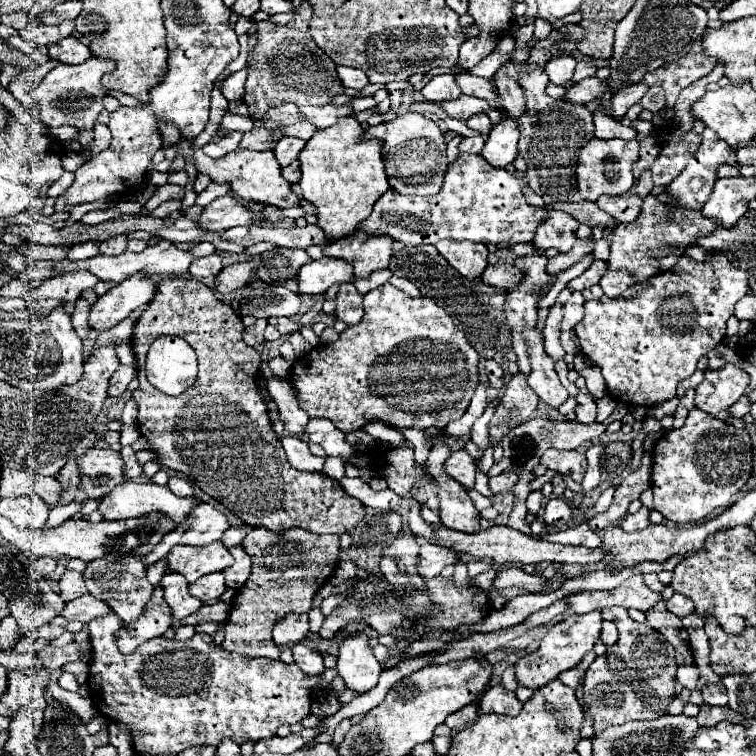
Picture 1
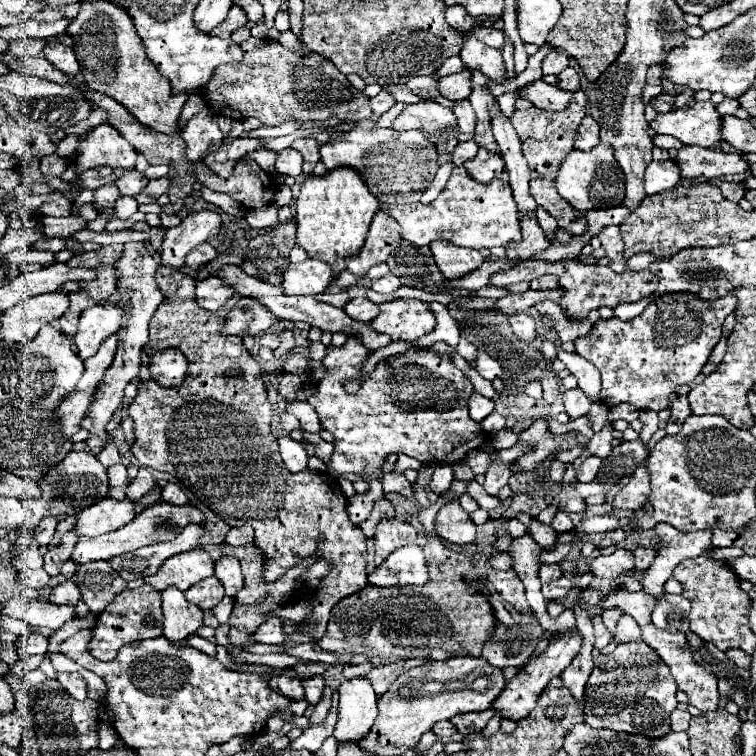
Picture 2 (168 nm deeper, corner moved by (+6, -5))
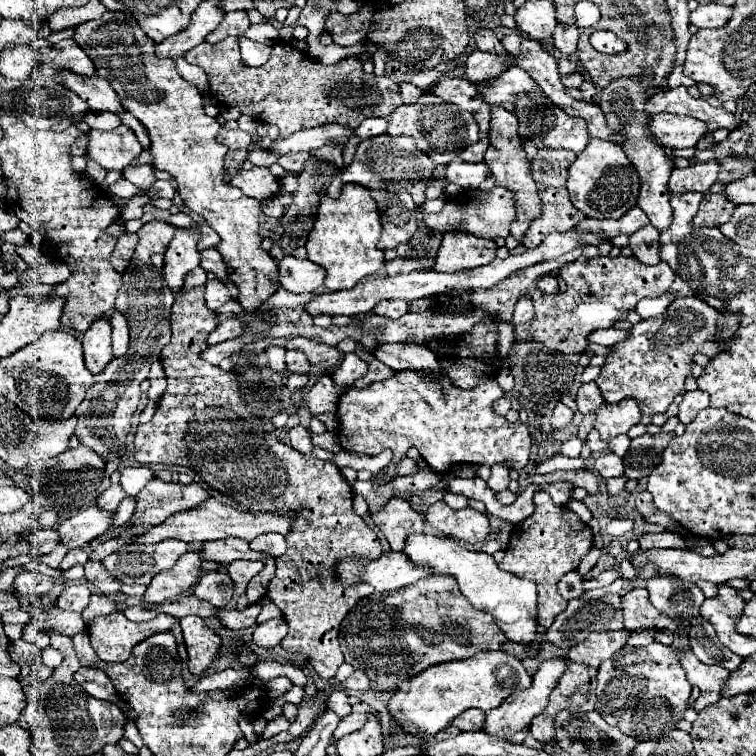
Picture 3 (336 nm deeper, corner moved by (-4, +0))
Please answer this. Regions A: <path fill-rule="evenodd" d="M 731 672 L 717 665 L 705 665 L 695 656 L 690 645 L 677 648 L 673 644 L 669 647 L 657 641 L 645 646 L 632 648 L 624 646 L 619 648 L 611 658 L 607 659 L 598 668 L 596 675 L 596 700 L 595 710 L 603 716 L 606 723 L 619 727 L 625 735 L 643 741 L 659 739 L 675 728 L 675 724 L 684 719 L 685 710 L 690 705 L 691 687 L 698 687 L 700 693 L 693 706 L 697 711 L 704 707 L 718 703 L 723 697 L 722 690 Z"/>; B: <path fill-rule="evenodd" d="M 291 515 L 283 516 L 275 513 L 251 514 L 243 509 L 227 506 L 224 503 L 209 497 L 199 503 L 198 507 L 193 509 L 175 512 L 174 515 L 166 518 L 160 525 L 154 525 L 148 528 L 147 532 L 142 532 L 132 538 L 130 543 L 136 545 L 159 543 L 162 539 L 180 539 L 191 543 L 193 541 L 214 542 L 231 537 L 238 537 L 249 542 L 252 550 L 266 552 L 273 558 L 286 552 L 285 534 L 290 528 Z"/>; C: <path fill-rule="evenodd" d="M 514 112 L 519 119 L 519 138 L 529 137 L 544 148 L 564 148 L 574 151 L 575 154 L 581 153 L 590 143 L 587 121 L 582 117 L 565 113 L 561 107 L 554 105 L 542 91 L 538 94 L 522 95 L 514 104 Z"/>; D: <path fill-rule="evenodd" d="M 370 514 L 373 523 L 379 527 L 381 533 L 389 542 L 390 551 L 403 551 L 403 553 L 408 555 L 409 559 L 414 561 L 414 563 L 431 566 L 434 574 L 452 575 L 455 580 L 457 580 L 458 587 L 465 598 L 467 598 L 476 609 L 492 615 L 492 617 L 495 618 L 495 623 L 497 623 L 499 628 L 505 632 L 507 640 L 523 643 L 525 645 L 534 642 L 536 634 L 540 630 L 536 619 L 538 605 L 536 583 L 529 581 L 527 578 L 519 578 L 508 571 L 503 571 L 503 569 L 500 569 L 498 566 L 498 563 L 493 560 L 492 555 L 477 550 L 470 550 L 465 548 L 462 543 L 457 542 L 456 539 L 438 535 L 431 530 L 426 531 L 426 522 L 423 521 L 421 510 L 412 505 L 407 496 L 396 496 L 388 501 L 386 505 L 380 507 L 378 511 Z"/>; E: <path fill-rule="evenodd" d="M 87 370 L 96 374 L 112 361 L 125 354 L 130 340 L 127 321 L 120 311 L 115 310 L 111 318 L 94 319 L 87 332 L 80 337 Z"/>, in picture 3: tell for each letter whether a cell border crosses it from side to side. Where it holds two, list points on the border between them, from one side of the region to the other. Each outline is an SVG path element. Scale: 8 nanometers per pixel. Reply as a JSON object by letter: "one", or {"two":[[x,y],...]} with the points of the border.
{"A":{"two":[[670,646],[670,649],[678,659],[679,666],[685,673],[686,679],[692,685]]},"B":{"two":[[283,535],[279,532],[270,531],[255,536],[249,542]]},"C":"one","D":{"two":[[425,531],[412,534],[405,541],[403,550]]},"E":{"two":[[110,319],[111,354],[114,357]]}}

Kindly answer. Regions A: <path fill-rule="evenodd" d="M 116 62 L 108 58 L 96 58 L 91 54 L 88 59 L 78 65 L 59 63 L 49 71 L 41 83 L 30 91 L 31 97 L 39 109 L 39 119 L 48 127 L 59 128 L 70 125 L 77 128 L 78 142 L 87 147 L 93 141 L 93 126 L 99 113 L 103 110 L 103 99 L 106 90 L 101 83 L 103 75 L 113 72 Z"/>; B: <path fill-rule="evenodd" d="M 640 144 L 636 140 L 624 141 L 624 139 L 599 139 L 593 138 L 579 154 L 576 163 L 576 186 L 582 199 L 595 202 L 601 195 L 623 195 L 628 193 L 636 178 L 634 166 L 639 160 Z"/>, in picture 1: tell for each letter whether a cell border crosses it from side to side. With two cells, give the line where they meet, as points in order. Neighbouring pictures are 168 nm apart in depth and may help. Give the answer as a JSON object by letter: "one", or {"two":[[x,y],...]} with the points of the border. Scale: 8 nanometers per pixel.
{"A":"one","B":"one"}

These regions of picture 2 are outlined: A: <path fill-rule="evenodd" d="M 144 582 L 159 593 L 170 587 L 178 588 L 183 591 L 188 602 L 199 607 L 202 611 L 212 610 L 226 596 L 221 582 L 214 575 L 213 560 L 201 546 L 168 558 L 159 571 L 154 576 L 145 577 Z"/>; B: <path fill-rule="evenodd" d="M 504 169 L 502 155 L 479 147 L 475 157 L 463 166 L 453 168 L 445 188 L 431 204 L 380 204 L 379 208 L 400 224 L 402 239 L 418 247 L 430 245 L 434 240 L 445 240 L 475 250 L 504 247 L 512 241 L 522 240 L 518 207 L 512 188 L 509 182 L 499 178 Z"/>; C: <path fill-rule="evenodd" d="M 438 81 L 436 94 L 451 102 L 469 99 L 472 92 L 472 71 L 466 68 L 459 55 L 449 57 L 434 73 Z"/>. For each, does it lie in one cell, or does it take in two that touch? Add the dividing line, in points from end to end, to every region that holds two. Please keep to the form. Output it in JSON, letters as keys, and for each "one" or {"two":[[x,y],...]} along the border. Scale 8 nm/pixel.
{"A":{"two":[[214,575],[198,580],[184,593]]},"B":{"two":[[463,166],[470,176],[481,183],[486,183],[495,177],[498,178]]},"C":{"two":[[465,68],[461,68],[454,73],[448,73],[437,80]]}}

